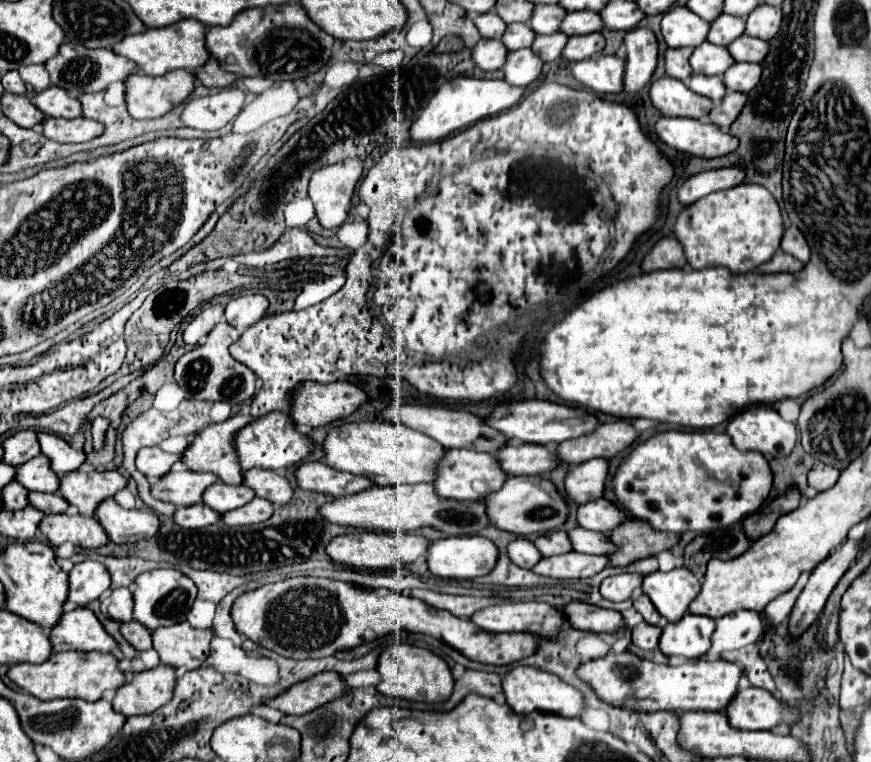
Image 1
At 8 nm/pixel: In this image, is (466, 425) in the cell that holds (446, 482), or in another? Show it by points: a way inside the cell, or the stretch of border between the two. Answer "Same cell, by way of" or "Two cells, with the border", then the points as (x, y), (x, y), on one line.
Two cells, with the border (446, 450), (468, 449), (475, 450), (476, 452), (485, 452), (497, 455)

